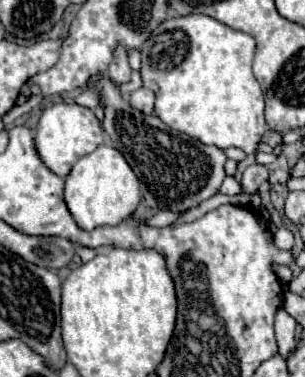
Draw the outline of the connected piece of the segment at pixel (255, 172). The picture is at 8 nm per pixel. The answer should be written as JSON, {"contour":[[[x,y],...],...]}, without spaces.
{"contour":[[[259,163],[249,165],[249,167],[243,171],[243,177],[241,177],[241,189],[243,189],[243,193],[247,193],[247,195],[257,193],[259,185],[261,185],[263,181],[267,181],[267,177],[269,177],[269,173],[267,173],[267,169],[265,169],[263,165],[259,165]]]}

